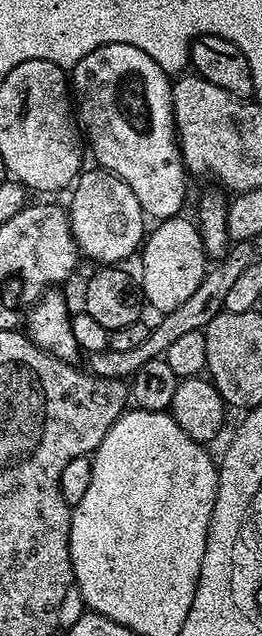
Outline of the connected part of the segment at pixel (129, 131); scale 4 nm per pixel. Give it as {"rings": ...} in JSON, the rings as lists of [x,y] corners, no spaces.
{"rings":[[[110,43],[93,49],[70,72],[69,87],[73,92],[73,103],[77,108],[77,119],[85,132],[89,151],[95,154],[100,168],[125,181],[133,189],[133,197],[141,205],[144,216],[162,221],[176,218],[187,199],[187,168],[179,152],[179,141],[175,133],[175,114],[171,100],[172,80],[166,71],[149,57],[128,43]]]}

